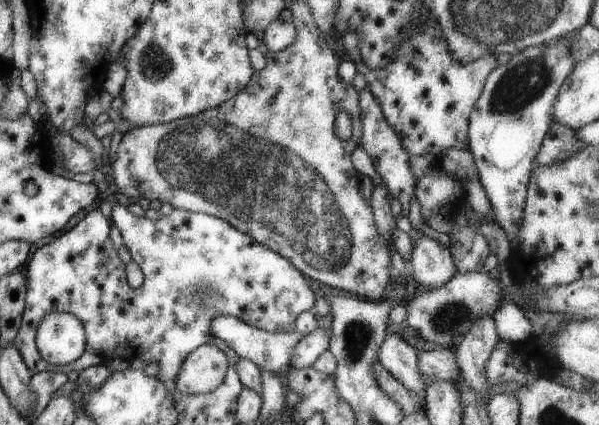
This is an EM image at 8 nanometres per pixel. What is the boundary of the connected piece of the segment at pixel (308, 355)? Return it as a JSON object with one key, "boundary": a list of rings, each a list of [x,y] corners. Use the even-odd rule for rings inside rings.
{"boundary":[[[318,325],[311,333],[304,335],[294,347],[288,369],[312,367],[325,350],[329,350],[331,330]]]}

